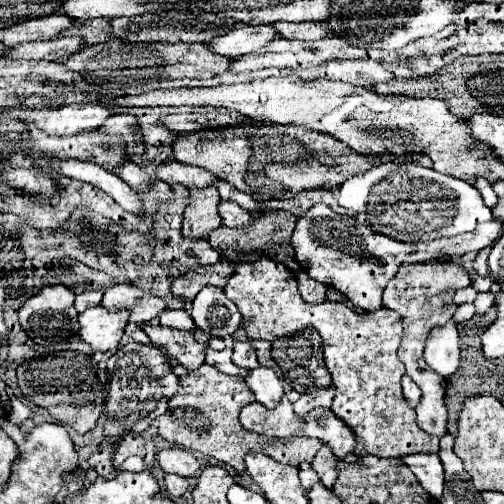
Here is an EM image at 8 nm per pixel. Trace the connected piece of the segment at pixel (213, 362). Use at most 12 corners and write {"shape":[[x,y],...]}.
{"shape":[[215,349],[205,351],[205,363],[219,369],[221,373],[241,375],[241,371],[231,361],[233,351]]}

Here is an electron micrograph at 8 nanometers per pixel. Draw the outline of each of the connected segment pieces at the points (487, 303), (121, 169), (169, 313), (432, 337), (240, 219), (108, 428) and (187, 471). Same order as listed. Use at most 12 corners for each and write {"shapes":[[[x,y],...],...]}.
{"shapes":[[[479,293],[475,299],[477,315],[485,315],[493,297]],[[137,163],[119,165],[113,173],[127,185],[143,189],[149,175]],[[165,309],[159,323],[193,331],[195,323],[185,309]],[[449,319],[425,341],[425,361],[449,377],[459,367],[459,331]],[[221,201],[227,227],[249,227],[251,215],[233,201]],[[161,347],[107,359],[103,449],[141,433],[181,391]],[[161,449],[165,473],[195,477],[201,469],[187,449]]]}

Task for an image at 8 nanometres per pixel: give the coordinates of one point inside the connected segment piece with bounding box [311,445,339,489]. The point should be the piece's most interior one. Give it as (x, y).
(324, 464)

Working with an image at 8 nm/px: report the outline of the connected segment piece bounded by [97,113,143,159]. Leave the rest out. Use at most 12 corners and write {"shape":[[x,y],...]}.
{"shape":[[111,115],[97,129],[117,135],[125,153],[139,159],[143,143],[133,115]]}

